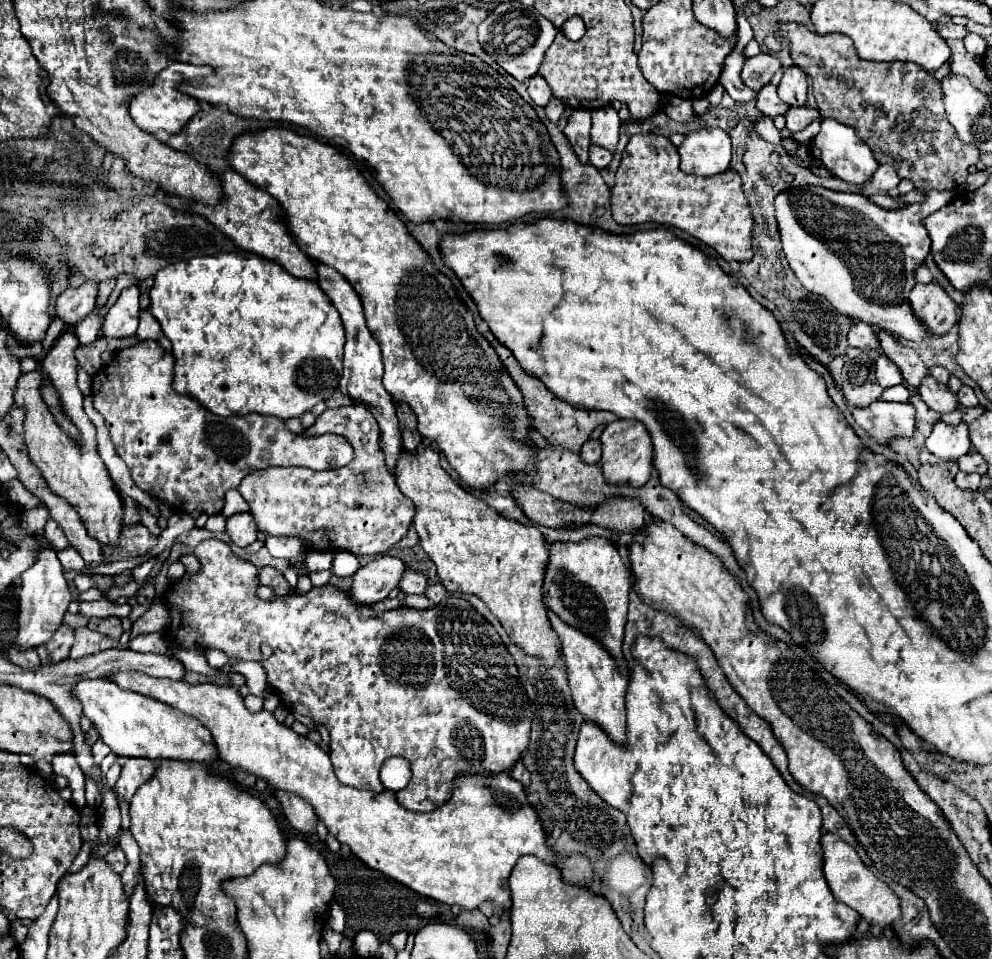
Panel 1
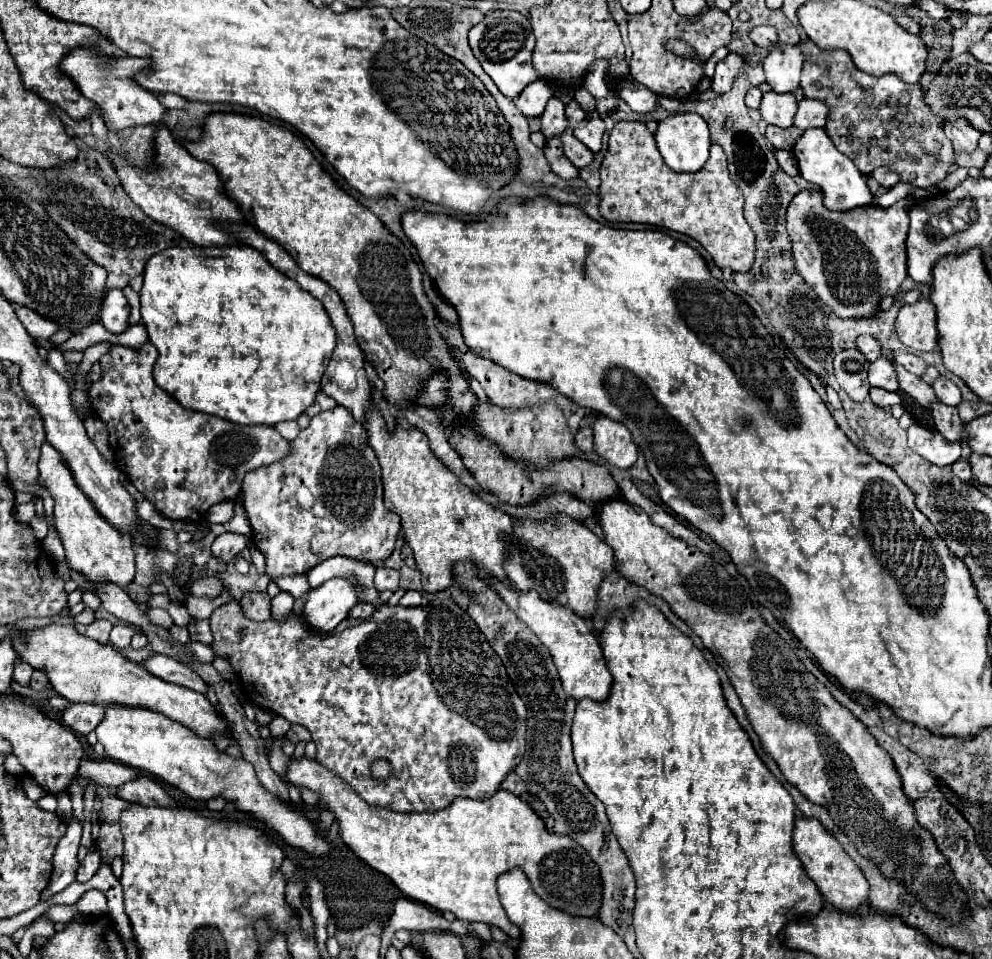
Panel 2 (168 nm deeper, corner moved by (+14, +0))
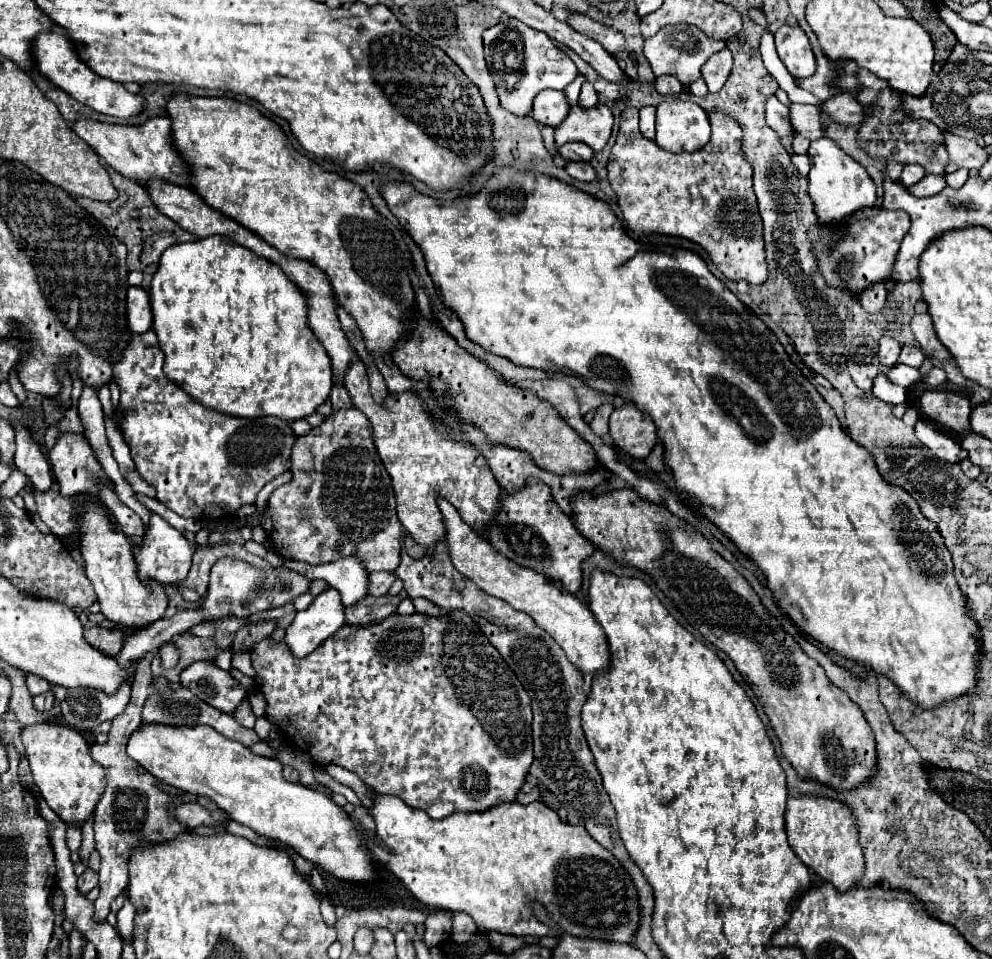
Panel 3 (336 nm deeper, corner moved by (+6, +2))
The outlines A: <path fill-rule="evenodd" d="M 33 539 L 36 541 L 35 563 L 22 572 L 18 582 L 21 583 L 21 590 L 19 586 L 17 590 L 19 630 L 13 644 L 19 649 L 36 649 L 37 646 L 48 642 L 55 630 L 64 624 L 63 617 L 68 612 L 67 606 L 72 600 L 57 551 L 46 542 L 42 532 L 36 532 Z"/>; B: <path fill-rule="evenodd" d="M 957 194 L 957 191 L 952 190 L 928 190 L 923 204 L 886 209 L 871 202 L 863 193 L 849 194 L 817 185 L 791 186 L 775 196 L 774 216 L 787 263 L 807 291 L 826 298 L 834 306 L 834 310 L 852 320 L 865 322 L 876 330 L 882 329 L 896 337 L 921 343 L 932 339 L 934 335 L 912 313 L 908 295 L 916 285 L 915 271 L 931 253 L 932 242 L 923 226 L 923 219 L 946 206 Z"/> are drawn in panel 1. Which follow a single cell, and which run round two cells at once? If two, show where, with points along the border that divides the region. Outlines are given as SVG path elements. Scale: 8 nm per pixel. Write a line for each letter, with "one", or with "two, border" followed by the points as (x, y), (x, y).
A: one
B: one

